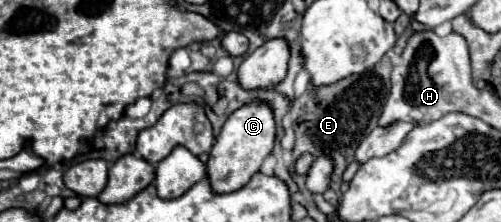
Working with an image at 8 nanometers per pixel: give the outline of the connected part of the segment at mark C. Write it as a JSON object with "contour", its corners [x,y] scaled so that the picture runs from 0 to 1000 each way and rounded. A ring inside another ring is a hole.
{"contour":[[[501,455],[485,473],[481,491],[465,500],[457,536],[449,545],[433,644],[425,653],[413,725],[413,797],[421,815],[425,860],[433,869],[461,869],[481,851],[485,833],[497,824],[505,779],[517,770],[525,716],[541,689],[545,644],[549,644],[549,509],[537,464],[529,455]]]}

